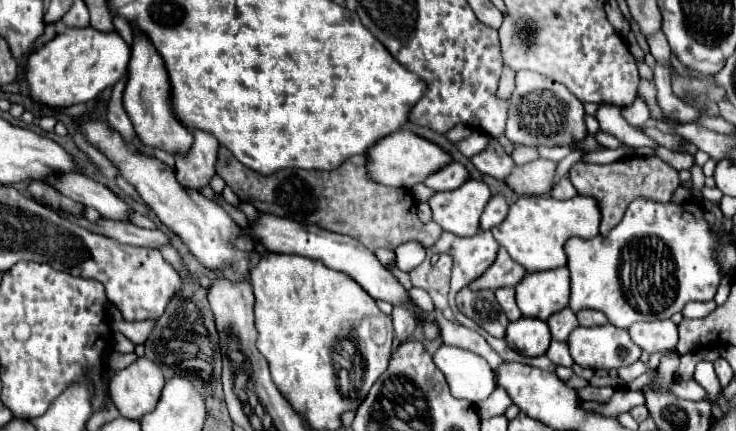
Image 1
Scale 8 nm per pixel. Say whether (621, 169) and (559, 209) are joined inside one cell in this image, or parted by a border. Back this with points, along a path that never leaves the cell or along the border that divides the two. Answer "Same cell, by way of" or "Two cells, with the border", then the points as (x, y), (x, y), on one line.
Two cells, with the border (578, 195), (593, 196), (593, 199), (596, 199), (599, 202), (599, 207), (601, 208), (601, 224), (599, 227), (599, 235)

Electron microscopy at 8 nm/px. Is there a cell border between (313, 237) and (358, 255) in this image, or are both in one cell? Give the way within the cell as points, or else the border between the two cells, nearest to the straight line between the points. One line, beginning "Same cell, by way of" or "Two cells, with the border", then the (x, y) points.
Same cell, by way of (334, 248)

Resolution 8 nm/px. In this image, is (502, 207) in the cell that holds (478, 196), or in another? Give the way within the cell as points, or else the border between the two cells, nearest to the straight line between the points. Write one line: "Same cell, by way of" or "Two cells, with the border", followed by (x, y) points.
Two cells, with the border (480, 231), (480, 216), (482, 215), (482, 212), (484, 211), (486, 204), (490, 201), (490, 198), (494, 194)

